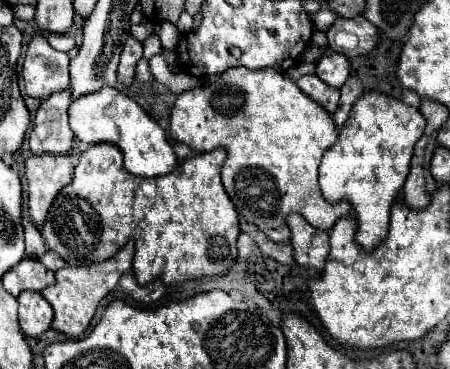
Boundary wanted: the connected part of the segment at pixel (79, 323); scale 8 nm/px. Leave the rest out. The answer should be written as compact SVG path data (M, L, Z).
M130 239L112 259L84 267L64 267L56 271L56 283L40 291L54 309L52 329L66 333L70 337L82 337L96 313L98 303L118 285L120 277L132 269L132 257L134 257L134 239Z

